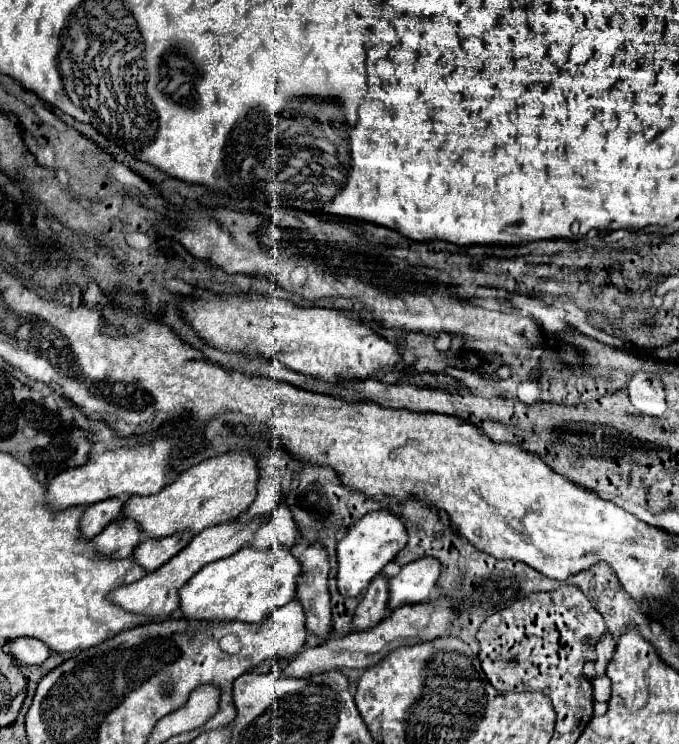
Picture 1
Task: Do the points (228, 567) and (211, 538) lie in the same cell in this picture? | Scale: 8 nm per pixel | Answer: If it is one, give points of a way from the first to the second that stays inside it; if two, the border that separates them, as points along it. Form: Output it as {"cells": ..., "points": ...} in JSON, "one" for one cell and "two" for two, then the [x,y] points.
{"cells":"two","points":[[179,612],[179,590],[207,564],[227,558],[227,556],[235,554],[237,550],[241,550],[244,547]]}

